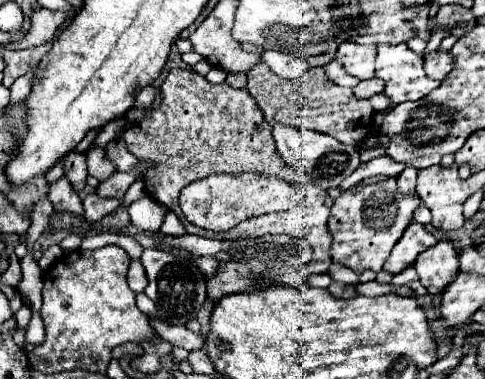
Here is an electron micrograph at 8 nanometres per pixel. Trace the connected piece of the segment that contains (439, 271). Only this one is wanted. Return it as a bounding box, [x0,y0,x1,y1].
[415,240,459,296]

